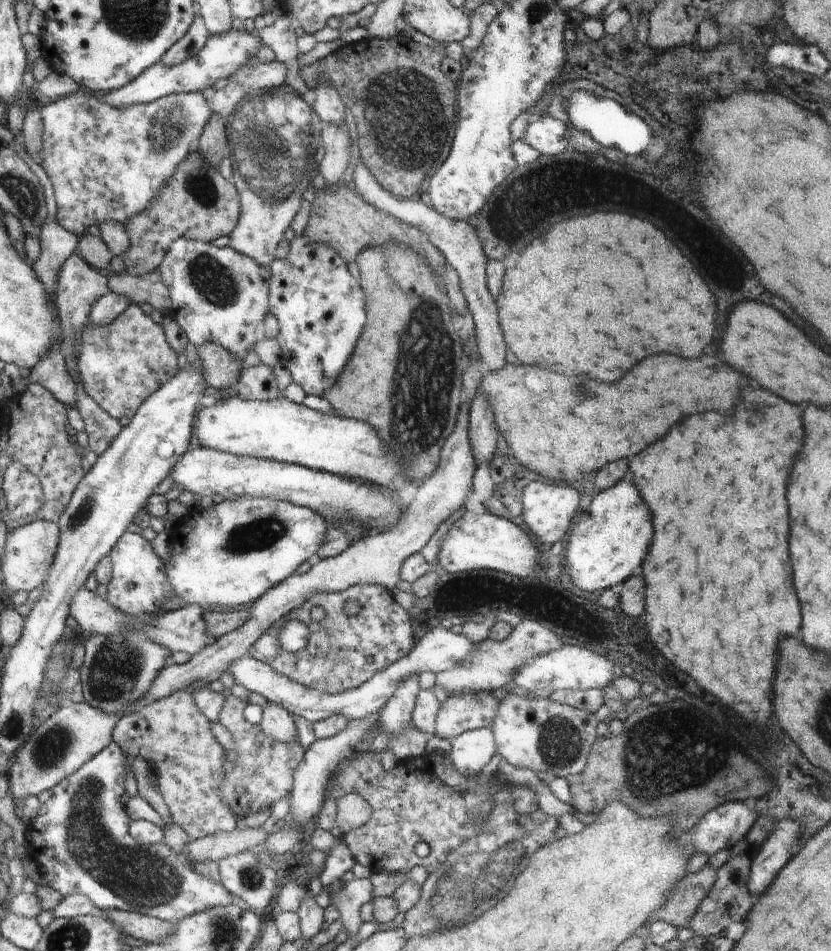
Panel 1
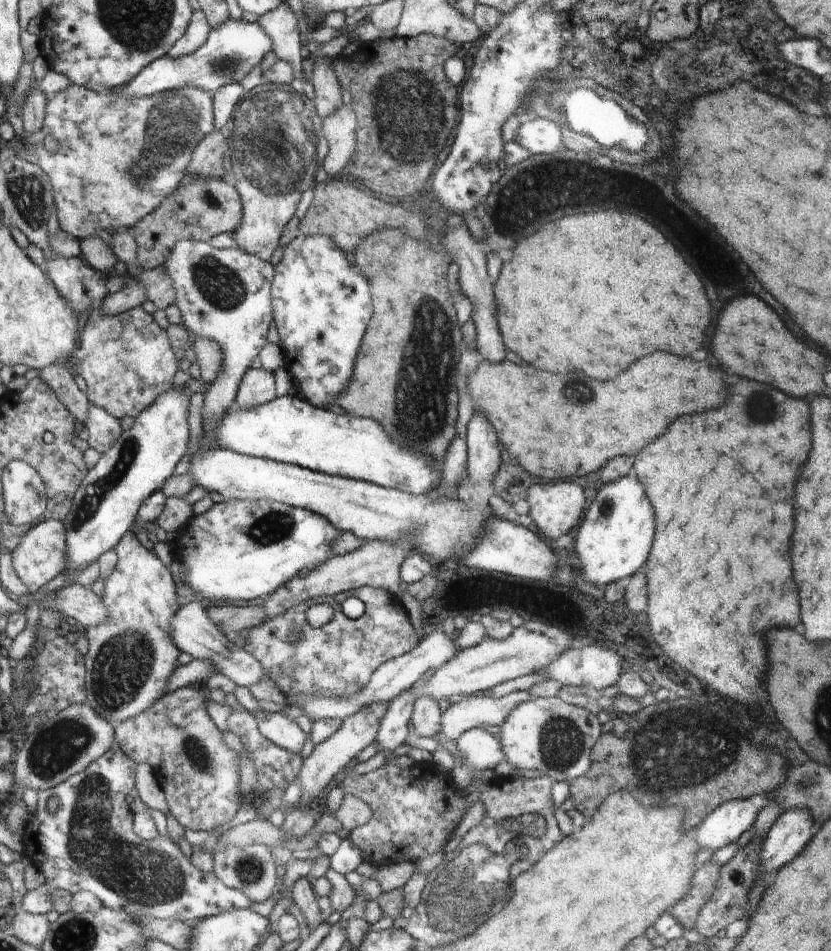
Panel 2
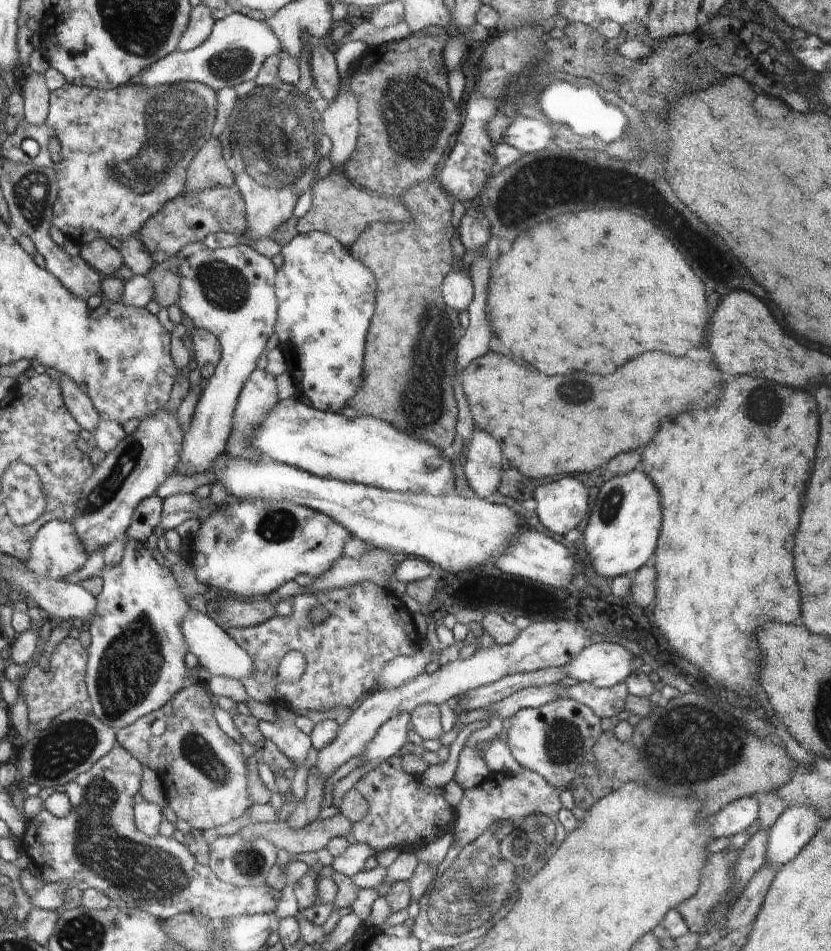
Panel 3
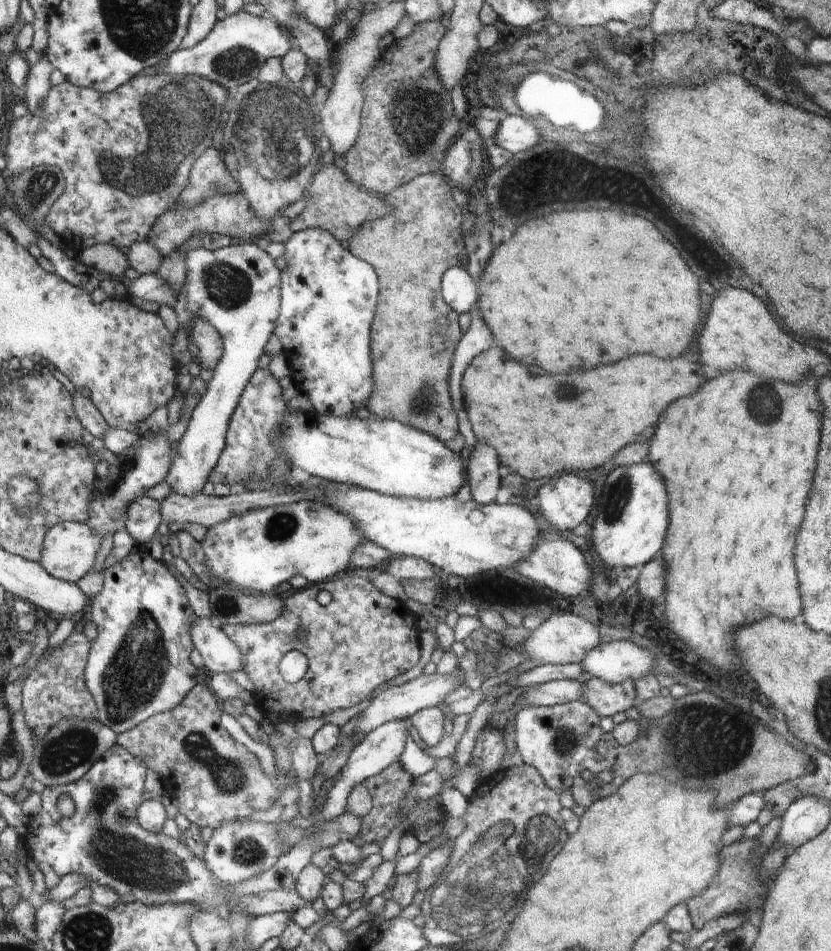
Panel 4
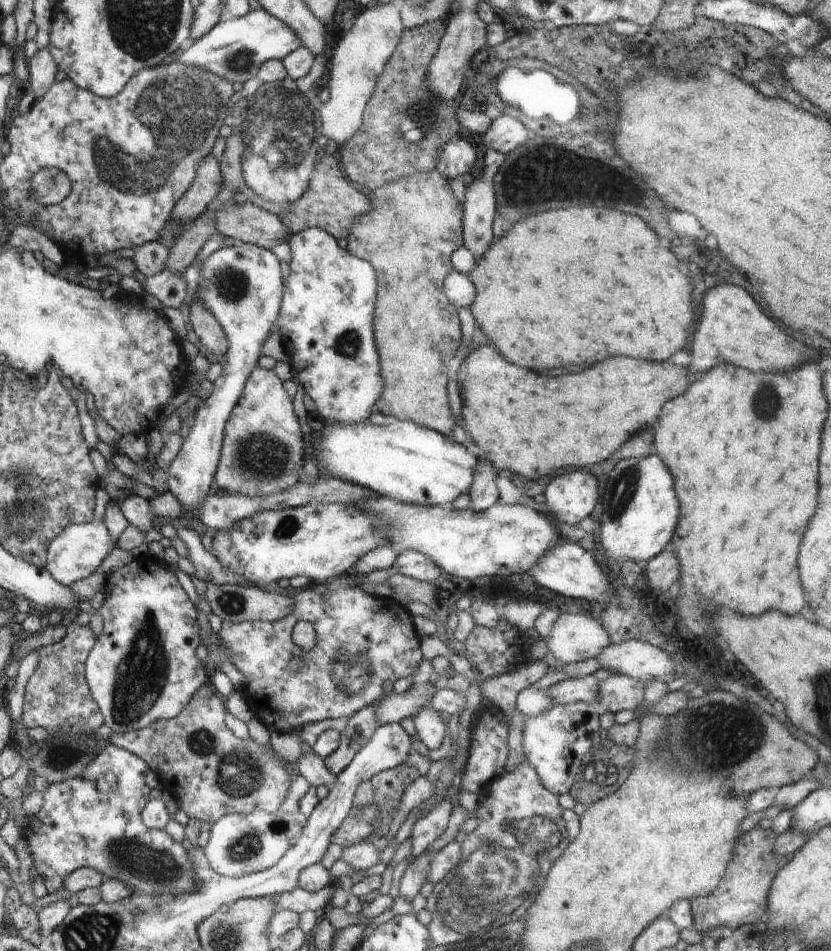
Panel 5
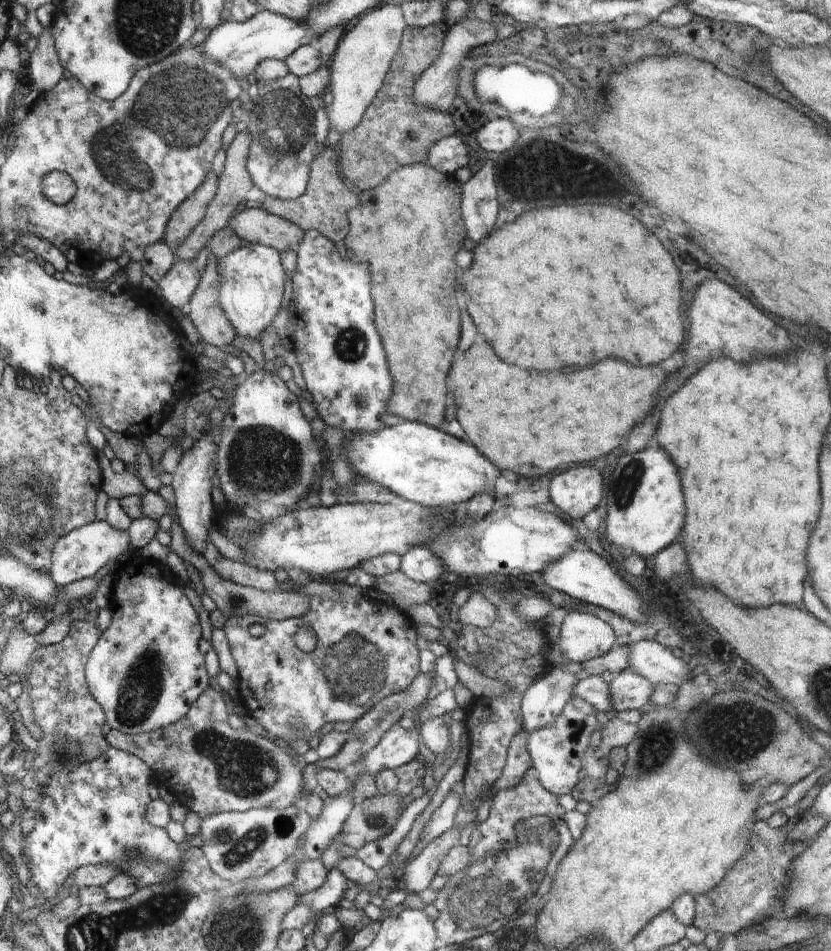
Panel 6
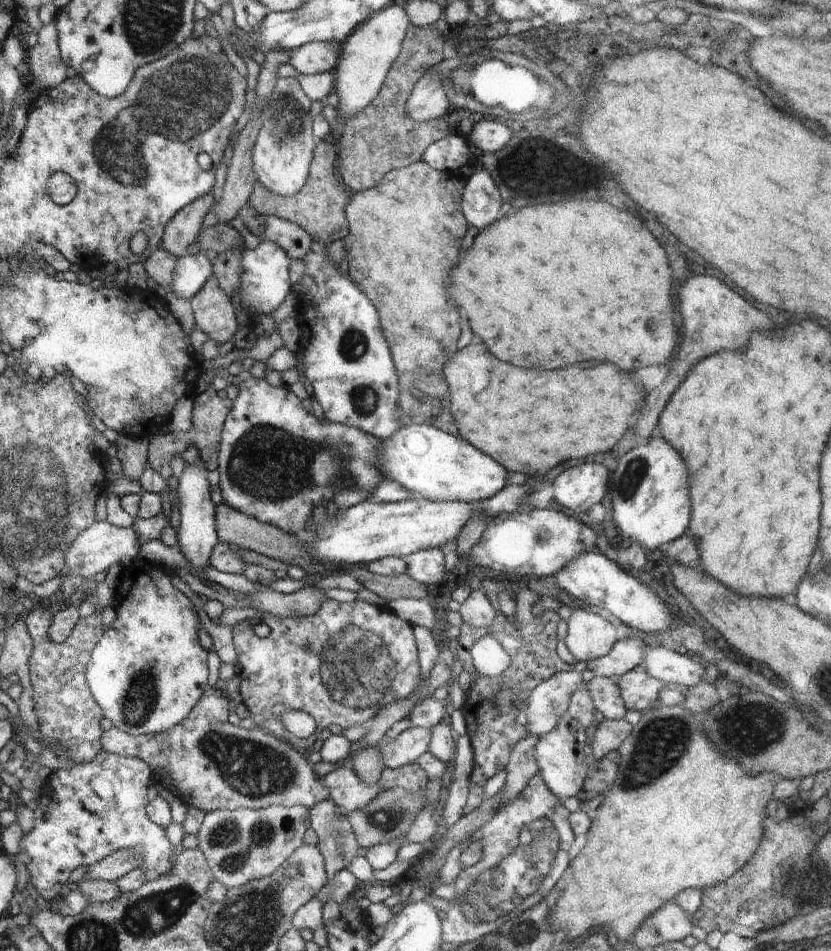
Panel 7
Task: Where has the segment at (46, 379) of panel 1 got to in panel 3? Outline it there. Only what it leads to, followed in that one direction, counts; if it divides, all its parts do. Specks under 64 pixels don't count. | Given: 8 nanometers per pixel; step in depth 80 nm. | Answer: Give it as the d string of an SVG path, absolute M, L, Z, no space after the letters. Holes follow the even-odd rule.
M50 368L47 369L47 373L61 384L65 404L77 419L78 424L81 424L84 430L93 433L101 418L97 414L90 397L70 377Z

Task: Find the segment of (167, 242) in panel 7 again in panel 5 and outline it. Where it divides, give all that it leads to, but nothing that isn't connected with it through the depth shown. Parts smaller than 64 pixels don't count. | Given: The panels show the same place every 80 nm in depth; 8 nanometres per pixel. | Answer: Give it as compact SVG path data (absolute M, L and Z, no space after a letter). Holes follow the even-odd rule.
M213 154L208 155L198 167L196 179L186 194L182 195L172 220L180 225L191 223L198 218L205 208L214 200L223 183L219 162Z

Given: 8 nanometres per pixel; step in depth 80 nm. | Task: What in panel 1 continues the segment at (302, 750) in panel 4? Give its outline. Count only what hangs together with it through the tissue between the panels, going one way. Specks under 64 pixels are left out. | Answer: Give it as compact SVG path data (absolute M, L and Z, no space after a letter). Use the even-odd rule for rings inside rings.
M267 702L262 706L262 721L259 723L264 734L280 742L296 742L299 735L291 715L278 704Z

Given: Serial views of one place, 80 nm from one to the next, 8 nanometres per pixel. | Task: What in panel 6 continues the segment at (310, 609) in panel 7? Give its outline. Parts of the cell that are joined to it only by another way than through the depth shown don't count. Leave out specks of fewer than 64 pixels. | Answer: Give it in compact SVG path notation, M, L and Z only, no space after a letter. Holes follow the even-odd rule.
M172 519L171 524L171 543L170 550L177 553L184 561L193 564L202 574L201 586L206 589L206 594L214 600L218 609L220 609L226 616L232 614L232 618L242 616L245 614L253 614L261 616L264 619L284 620L294 617L304 616L309 609L308 595L299 593L298 591L282 592L280 590L270 592L258 590L252 587L242 586L232 581L223 579L216 571L215 568L208 564L208 561L203 554L194 552L184 536L184 530L180 526L180 522L177 519Z

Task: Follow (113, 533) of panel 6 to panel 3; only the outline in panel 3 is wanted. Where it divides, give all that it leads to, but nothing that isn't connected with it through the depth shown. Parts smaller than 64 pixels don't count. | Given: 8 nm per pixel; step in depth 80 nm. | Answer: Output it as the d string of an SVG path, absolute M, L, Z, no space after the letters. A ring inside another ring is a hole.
M50 521L38 531L34 537L34 544L30 556L22 558L27 567L39 577L49 579L66 578L74 572L78 572L88 560L88 551L83 542L77 537L77 530L68 521Z

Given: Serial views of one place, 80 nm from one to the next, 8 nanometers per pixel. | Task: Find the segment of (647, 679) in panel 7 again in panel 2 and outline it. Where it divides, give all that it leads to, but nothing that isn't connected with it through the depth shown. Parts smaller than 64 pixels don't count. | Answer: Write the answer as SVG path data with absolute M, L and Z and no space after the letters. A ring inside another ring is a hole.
M614 683L612 687L605 689L593 689L592 687L562 687L556 695L571 705L589 709L597 715L602 710L607 710L611 715L616 714L613 702L620 694L619 686Z

